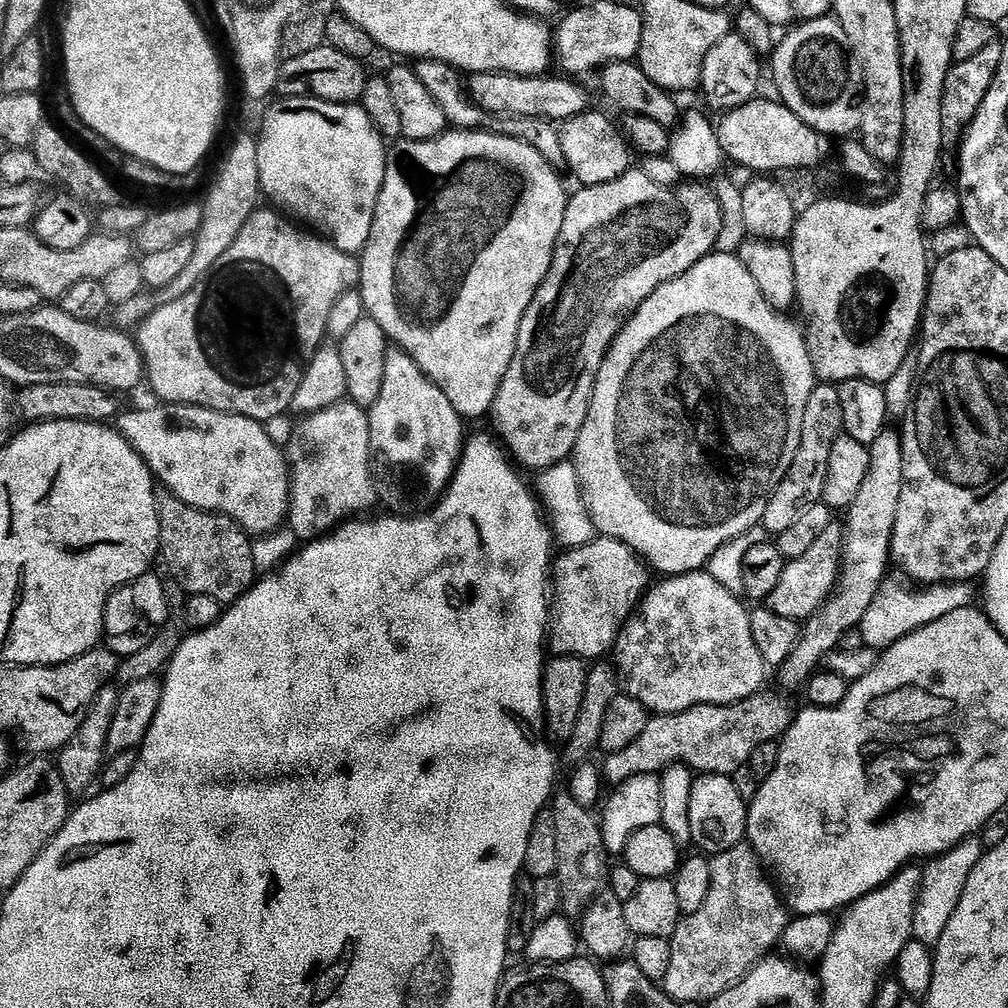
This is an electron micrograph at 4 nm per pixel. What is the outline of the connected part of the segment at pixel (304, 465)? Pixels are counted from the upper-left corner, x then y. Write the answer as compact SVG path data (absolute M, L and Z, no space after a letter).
M351 402L332 404L320 412L311 413L307 420L304 432L308 437L305 440L290 441L288 448L286 444L286 459L290 469L290 503L286 524L304 542L323 537L326 530L347 521L355 513L352 512L355 508L363 506L364 499L368 496L368 487L373 487L374 484L368 414L361 405Z

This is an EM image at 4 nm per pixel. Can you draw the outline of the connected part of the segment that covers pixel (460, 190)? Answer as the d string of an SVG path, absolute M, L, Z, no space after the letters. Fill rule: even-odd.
M445 130L441 132L440 135L434 136L429 140L410 140L404 138L399 142L393 143L391 147L387 149L388 165L386 166L386 174L384 175L382 190L378 198L378 206L374 214L374 226L370 230L370 238L368 239L367 246L364 247L362 259L360 260L360 282L358 291L360 291L364 299L365 313L367 313L371 320L378 322L378 326L382 326L382 330L388 335L389 341L391 341L397 349L404 351L406 355L408 355L408 357L443 390L446 394L446 398L450 398L450 402L456 408L456 411L460 413L461 417L468 418L468 416L480 416L483 412L486 412L486 414L492 412L492 404L496 400L496 392L500 389L502 378L514 358L514 350L518 342L518 330L520 329L522 318L526 314L526 310L530 306L534 294L542 286L542 282L546 278L546 274L552 265L552 259L556 253L556 243L560 241L560 231L562 230L562 222L564 221L566 210L568 209L570 196L567 191L564 193L564 184L560 181L559 174L556 173L559 171L539 153L538 149L528 144L527 139L520 138L520 140L515 140L512 136L495 136L492 132L452 131L453 130Z

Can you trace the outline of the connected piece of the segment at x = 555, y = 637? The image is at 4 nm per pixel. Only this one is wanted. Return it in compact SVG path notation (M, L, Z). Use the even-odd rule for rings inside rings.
M597 535L595 540L591 540L586 546L578 546L577 548L569 548L563 553L565 556L555 561L554 576L556 572L556 608L554 604L554 615L550 620L550 648L556 651L560 656L578 656L585 662L596 662L601 659L600 656L604 651L611 649L615 643L619 631L624 627L629 616L632 615L637 607L639 600L650 587L650 579L648 580L648 572L650 568L647 563L637 553L632 551L632 547L628 544L623 544L621 540L616 540L613 536Z

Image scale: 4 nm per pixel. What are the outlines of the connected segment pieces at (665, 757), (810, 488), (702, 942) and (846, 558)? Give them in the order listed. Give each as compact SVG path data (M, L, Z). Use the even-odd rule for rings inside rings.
M740 700L736 704L699 704L673 716L653 715L646 730L638 734L634 742L621 752L611 753L602 764L602 776L615 786L631 776L660 774L673 762L687 764L697 773L731 777L752 755L757 755L756 736L764 745L775 741L779 715L769 712L750 712L751 701Z
M832 382L817 383L806 398L806 410L802 414L802 438L798 450L794 454L794 462L790 466L786 478L782 478L782 482L772 492L764 511L762 528L772 532L773 537L780 536L782 530L794 526L794 522L798 522L800 515L809 506L821 503L832 441L843 432L844 419L842 418L839 387Z
M747 843L740 844L737 848L731 848L730 850L726 850L725 852L715 853L711 857L710 863L712 865L712 873L710 874L710 892L706 894L706 902L702 902L702 910L698 910L696 912L696 918L689 918L689 916L684 916L680 921L680 925L676 927L675 934L670 937L670 943L672 946L672 953L670 954L670 970L666 974L666 978L662 981L663 991L667 992L669 996L672 997L673 1000L676 1001L677 1005L684 1006L684 1004L700 1004L703 1005L705 1002L713 1000L715 996L721 996L724 991L728 988L733 988L733 986L738 983L738 981L743 978L743 976L748 975L749 972L752 971L753 968L756 967L757 964L760 963L763 957L766 957L773 951L772 948L777 947L778 941L783 937L784 927L788 925L790 919L789 909L786 907L785 901L782 899L781 893L779 891L776 892L772 889L773 881L769 879L767 875L766 877L760 873L760 868L762 869L762 861L759 856L756 855L756 851L753 850ZM714 916L720 916L720 926L712 926L712 922L710 920L714 920ZM684 954L692 954L692 962L686 962L686 956Z
M885 430L874 438L874 442L868 449L870 454L870 472L866 474L862 482L862 490L858 490L858 498L846 510L848 516L848 528L843 529L844 543L840 553L840 577L836 580L836 586L832 589L832 595L828 601L813 616L803 621L800 641L796 643L796 649L792 651L789 663L797 663L801 654L806 654L812 664L823 661L831 652L840 647L840 639L847 631L859 629L863 616L877 603L881 595L880 587L884 584L884 575L888 572L890 555L892 553L892 531L898 514L898 498L902 498L902 486L904 485L904 441L899 431Z

